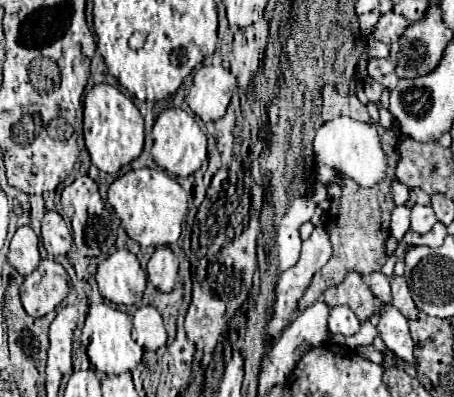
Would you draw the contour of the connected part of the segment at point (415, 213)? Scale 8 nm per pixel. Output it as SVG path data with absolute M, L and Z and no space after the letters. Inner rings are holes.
M414 205L414 207L412 207L410 221L412 221L410 229L412 229L414 233L418 233L418 235L424 235L424 233L428 233L428 231L434 227L434 223L436 223L436 217L434 217L434 211L432 211L432 207Z

